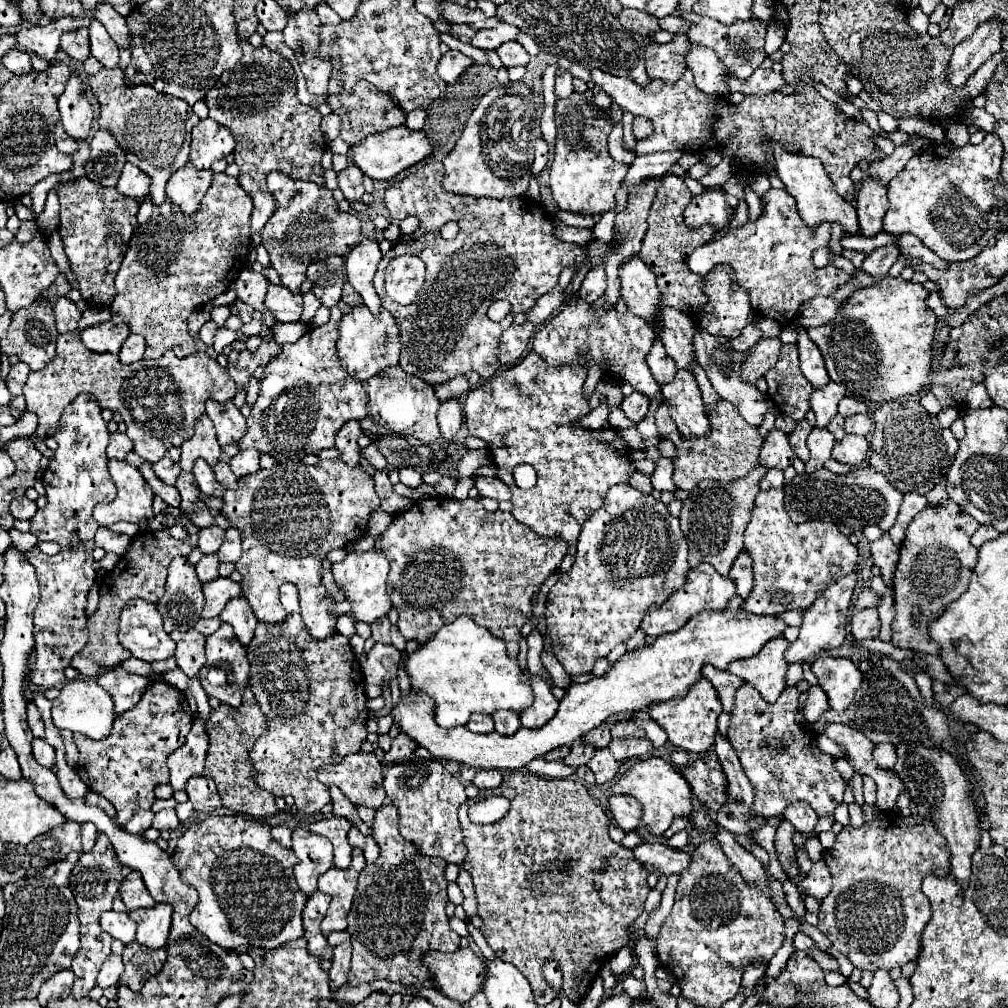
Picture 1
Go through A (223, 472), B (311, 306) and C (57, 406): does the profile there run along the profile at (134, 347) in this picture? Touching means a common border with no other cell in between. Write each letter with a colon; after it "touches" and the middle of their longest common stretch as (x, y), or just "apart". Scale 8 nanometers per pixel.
A: apart
B: apart
C: touches (127, 364)

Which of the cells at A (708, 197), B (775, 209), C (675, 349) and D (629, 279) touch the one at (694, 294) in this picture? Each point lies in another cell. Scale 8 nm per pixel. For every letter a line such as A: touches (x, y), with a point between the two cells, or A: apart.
A: touches (698, 227)
B: touches (692, 252)
C: touches (678, 310)
D: touches (654, 276)

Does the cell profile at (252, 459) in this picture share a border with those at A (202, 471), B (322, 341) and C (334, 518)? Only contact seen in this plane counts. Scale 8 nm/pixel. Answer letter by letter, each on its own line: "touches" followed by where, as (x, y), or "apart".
A: apart
B: touches (253, 448)
C: touches (250, 473)

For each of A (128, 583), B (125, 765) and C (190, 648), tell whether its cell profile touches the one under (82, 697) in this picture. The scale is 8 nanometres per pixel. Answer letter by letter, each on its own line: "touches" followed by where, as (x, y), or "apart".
A: touches (88, 678)
B: touches (97, 739)
C: apart

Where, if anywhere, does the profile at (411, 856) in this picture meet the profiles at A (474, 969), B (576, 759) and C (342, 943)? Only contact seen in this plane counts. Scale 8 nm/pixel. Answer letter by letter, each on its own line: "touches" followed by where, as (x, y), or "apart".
A: touches (434, 950)
B: apart
C: touches (351, 955)

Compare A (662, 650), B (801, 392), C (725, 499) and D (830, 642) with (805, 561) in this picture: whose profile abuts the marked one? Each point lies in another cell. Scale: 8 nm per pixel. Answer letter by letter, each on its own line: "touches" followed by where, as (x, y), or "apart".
A: touches (757, 614)
B: apart
C: touches (749, 520)
D: touches (828, 587)

